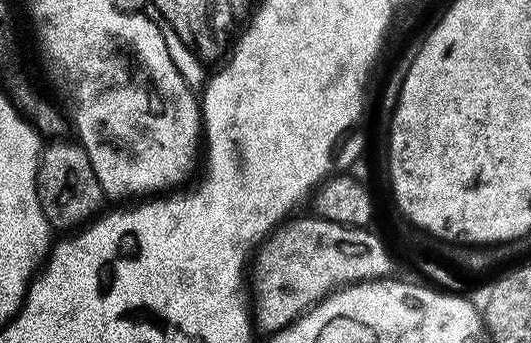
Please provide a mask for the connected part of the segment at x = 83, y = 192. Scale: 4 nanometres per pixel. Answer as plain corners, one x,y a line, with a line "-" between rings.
53,139
42,148
37,162
37,194
50,226
54,230
65,229
61,231
73,231
94,220
102,212
101,204
107,201
87,151
73,139

